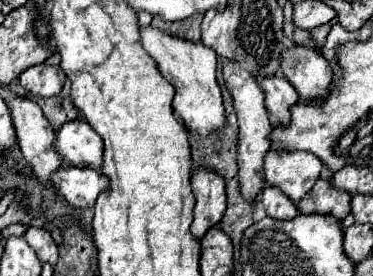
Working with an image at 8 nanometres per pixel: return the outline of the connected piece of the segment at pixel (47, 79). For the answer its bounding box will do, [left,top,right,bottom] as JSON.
[20,62,62,98]

